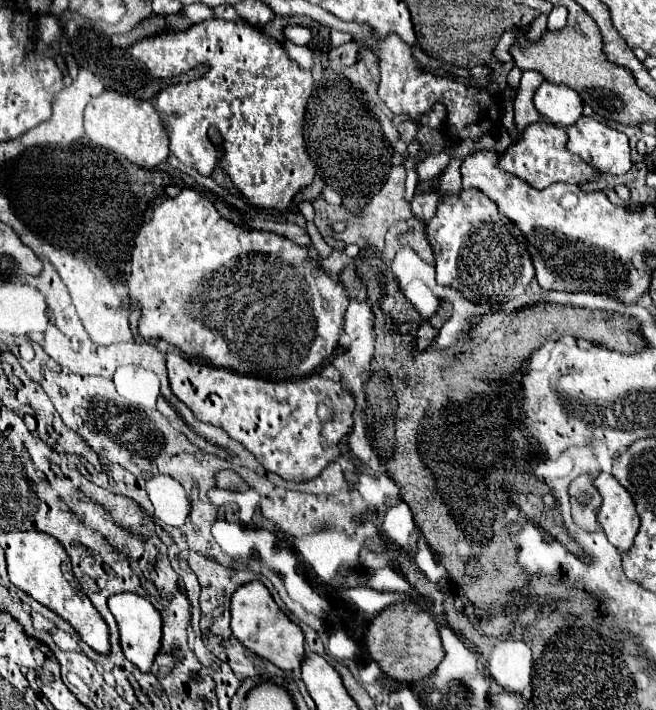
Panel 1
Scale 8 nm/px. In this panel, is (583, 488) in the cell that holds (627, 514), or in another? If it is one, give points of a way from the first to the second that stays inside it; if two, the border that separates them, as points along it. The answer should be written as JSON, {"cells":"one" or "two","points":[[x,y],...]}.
{"cells":"two","points":[[596,474],[594,484],[595,487],[599,490],[599,493],[601,493],[603,498],[603,504],[601,505],[598,514],[598,522],[601,529]]}

